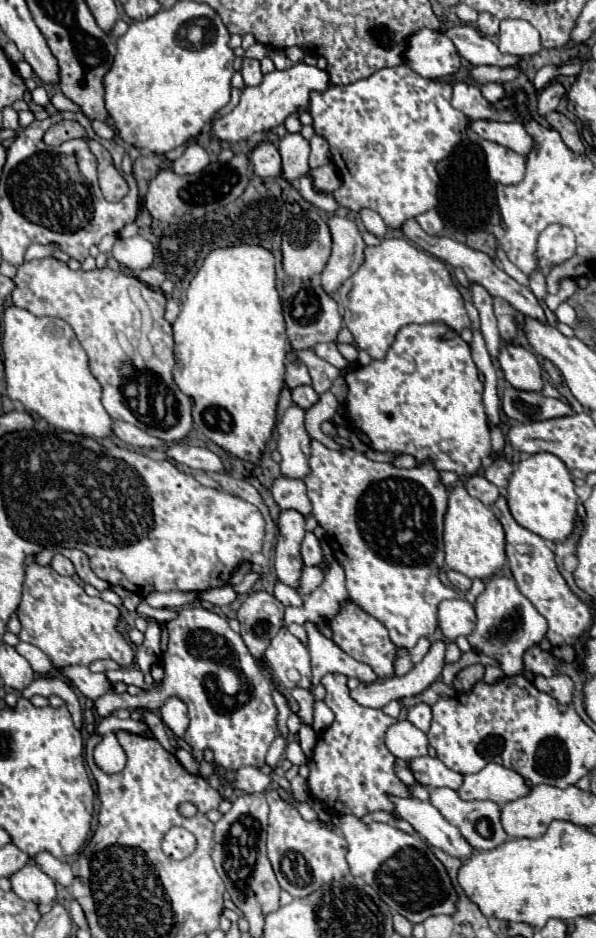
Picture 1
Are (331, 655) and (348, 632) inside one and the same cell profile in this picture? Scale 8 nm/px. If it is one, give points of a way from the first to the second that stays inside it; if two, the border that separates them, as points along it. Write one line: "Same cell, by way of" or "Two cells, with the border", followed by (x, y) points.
Two cells, with the border (332, 638), (333, 643), (341, 651), (371, 667), (378, 678)

